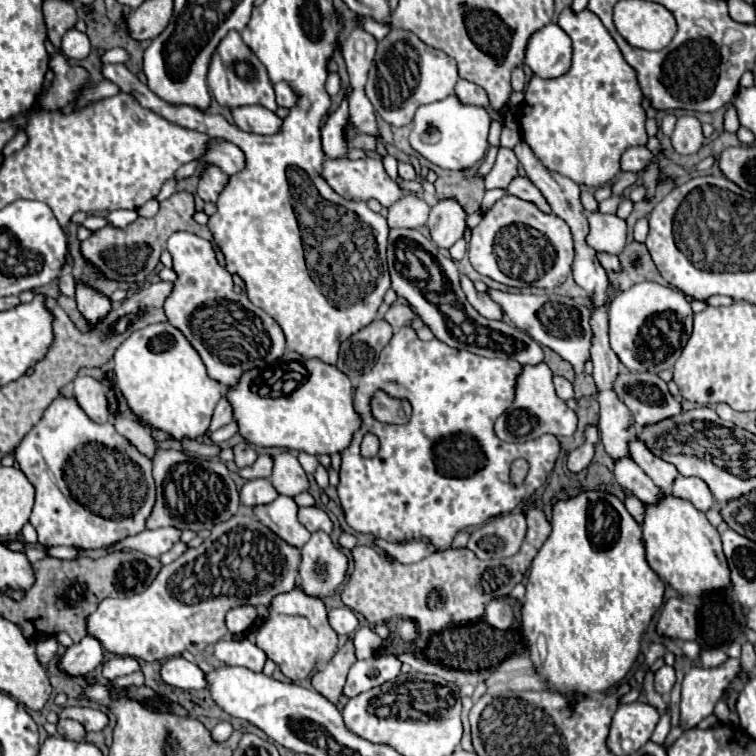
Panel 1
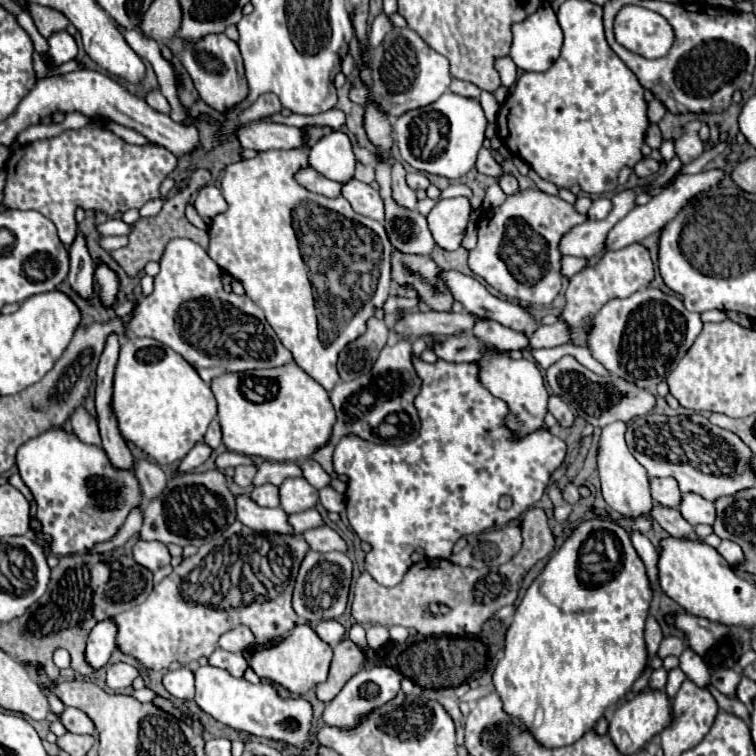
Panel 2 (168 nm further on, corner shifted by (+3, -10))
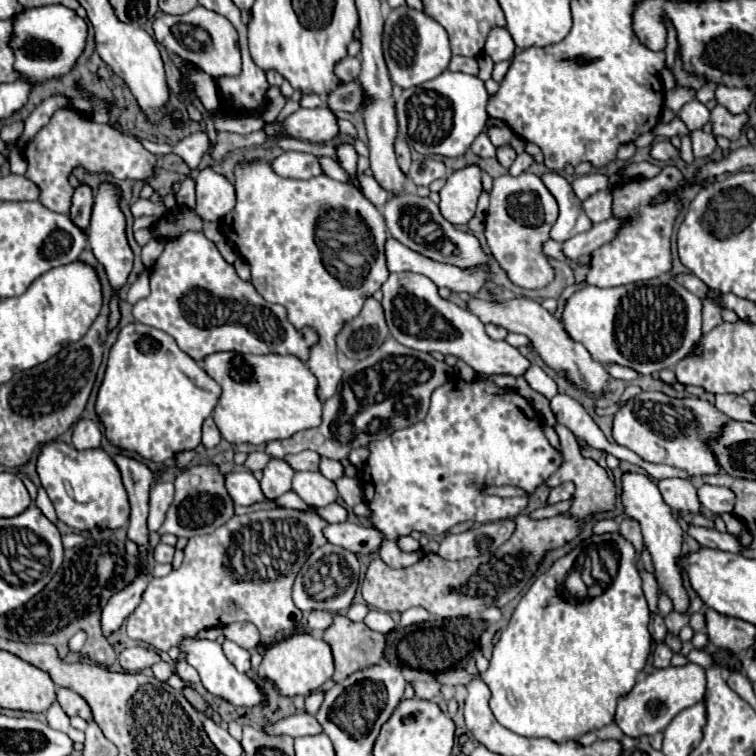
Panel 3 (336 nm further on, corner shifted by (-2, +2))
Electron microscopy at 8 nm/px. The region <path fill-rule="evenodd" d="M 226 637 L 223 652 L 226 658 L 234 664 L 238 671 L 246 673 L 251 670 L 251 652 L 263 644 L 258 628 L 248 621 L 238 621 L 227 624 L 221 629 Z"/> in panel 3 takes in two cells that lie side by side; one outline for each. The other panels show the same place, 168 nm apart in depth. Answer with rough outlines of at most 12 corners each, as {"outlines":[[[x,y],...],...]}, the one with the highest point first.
{"outlines":[[[248,621],[227,624],[221,633],[248,651],[263,644],[258,628]],[[225,639],[224,655],[238,671],[251,670],[251,651]]]}

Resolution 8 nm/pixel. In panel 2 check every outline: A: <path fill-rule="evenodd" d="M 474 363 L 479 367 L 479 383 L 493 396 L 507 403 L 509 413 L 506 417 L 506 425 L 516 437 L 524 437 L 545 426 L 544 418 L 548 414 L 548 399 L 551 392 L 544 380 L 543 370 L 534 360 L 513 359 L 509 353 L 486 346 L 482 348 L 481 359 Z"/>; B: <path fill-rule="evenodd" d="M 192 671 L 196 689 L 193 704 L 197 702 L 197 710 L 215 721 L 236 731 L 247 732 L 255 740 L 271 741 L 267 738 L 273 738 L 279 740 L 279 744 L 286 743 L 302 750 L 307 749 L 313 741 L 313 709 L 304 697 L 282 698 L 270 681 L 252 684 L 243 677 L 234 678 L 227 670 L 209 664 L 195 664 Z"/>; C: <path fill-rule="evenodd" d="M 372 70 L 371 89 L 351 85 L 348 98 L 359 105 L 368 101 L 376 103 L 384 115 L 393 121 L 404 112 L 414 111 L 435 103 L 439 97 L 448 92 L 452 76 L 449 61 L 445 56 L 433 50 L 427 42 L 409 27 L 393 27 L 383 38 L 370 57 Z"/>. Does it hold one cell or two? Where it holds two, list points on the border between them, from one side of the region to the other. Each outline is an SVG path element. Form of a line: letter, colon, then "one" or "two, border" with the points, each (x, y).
A: one
B: one
C: one

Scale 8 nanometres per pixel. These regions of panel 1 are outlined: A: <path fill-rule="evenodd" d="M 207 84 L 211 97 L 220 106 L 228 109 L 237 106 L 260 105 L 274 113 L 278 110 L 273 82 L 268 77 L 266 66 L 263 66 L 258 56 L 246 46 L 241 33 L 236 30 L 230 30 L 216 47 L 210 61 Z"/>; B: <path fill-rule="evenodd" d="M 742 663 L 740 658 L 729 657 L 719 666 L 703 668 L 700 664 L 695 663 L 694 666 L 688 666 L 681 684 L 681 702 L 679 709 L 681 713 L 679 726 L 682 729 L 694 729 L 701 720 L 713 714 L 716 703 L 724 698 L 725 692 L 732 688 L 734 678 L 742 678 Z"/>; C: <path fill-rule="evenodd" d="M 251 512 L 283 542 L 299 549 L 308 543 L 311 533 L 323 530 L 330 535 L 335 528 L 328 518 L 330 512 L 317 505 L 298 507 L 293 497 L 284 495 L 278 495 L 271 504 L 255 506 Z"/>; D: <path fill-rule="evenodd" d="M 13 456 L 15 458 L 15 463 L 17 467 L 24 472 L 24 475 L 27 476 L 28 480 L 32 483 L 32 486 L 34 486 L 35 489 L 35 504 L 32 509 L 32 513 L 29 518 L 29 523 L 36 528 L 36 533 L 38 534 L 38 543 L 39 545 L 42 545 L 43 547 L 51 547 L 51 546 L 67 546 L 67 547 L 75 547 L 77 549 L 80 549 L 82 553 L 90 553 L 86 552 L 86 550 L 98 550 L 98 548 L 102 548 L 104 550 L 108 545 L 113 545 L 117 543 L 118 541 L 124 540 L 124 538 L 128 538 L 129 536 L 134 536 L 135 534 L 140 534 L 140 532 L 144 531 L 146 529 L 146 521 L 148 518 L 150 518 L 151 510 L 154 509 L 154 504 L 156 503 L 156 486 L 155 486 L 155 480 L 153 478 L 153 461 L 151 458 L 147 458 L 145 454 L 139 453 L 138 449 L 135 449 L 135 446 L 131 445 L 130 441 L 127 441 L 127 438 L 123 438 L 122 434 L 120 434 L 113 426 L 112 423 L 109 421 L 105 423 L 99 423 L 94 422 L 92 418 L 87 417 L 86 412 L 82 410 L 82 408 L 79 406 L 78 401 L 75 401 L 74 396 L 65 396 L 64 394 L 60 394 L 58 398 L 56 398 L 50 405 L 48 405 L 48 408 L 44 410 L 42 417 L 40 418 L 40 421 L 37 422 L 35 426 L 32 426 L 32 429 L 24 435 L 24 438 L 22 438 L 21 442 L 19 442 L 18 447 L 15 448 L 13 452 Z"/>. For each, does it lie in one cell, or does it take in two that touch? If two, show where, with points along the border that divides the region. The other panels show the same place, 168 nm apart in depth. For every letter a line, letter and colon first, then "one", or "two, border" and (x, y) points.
A: one
B: one
C: two, border (299, 507), (296, 510), (296, 517), (310, 533)
D: one

